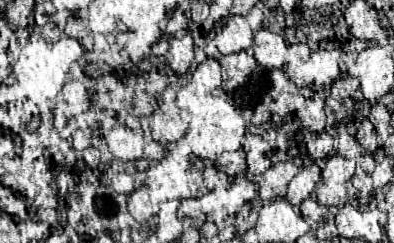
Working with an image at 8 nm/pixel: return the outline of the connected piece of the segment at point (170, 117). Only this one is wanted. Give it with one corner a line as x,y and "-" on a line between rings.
162,103
154,113
154,141
161,145
170,144
183,137
188,129
188,124
182,121
179,108
174,103

